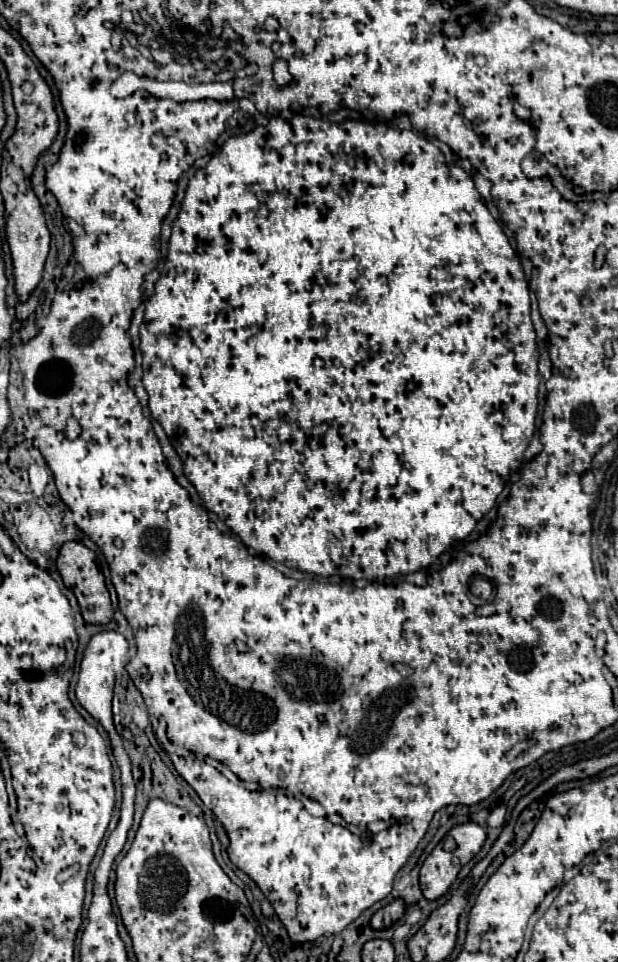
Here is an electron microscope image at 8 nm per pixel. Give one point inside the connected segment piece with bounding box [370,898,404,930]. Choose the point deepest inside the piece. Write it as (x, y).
(385, 917)

